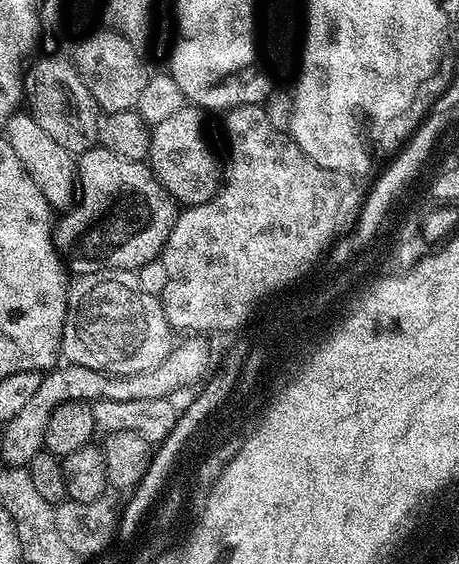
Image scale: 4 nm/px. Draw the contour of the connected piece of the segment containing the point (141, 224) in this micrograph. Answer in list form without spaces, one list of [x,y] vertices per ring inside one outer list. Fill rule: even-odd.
[[[97,146],[79,153],[78,156],[78,202],[73,203],[72,207],[59,217],[58,223],[54,228],[54,239],[56,241],[56,251],[59,252],[61,260],[73,273],[99,272],[105,268],[115,268],[117,270],[135,270],[141,268],[146,262],[157,259],[160,253],[164,251],[164,243],[170,238],[170,230],[174,226],[178,215],[178,205],[172,199],[172,195],[164,189],[158,182],[158,178],[152,173],[151,167],[147,163],[130,158],[122,158],[114,154],[109,148]]]

